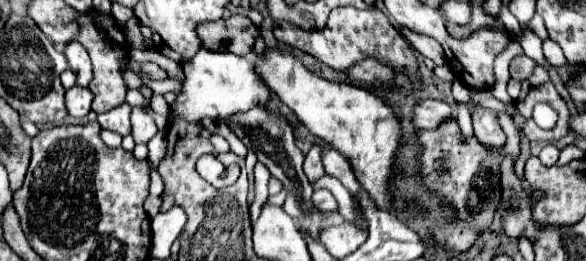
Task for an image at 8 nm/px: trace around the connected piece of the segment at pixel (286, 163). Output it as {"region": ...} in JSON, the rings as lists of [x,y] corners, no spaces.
{"region":[[[255,107],[247,113],[239,113],[239,115],[233,115],[231,121],[235,129],[243,129],[247,133],[247,145],[251,143],[251,149],[255,151],[257,159],[271,171],[271,175],[275,179],[279,179],[287,191],[287,199],[285,199],[285,205],[283,209],[287,211],[287,215],[291,215],[299,227],[299,231],[303,235],[309,235],[311,239],[319,241],[319,231],[323,231],[323,227],[331,227],[335,223],[341,223],[341,215],[339,213],[323,213],[319,209],[315,209],[313,201],[311,201],[311,195],[313,195],[313,187],[307,179],[307,175],[303,173],[303,155],[301,151],[297,149],[295,145],[295,139],[293,139],[293,129],[291,125],[279,117],[279,113],[275,111],[267,111],[263,107]]]}

